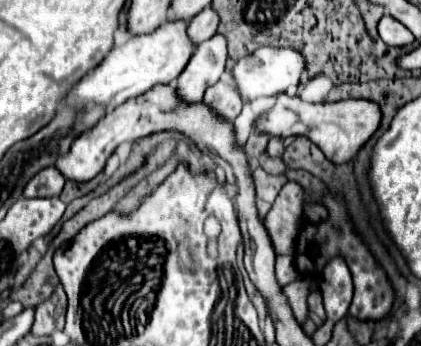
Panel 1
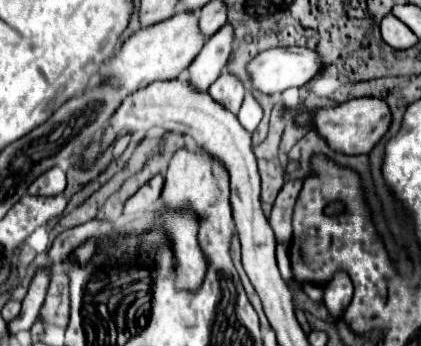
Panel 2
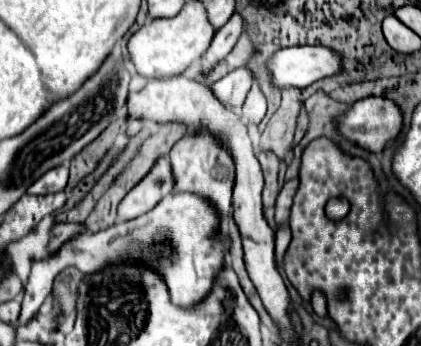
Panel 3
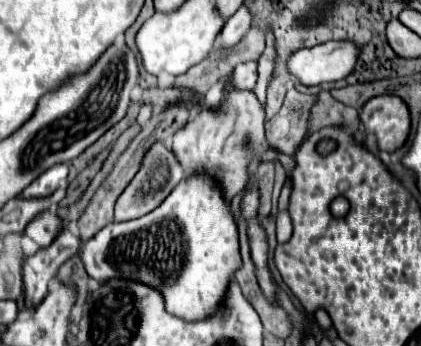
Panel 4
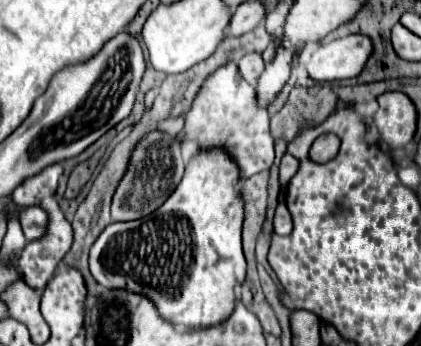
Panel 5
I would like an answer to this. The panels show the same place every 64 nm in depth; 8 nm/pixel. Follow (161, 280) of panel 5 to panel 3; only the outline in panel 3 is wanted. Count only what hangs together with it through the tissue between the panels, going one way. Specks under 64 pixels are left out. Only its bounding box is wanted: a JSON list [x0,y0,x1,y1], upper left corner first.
[16,194,226,326]

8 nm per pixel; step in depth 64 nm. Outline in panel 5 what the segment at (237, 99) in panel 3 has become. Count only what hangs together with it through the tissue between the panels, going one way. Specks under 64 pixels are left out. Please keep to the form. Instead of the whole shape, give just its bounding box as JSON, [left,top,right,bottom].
[238,54,264,86]

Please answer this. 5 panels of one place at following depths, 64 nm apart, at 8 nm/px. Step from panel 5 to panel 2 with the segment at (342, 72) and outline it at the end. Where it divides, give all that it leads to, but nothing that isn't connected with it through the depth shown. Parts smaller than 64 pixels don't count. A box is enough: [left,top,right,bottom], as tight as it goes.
[246,48,320,94]

